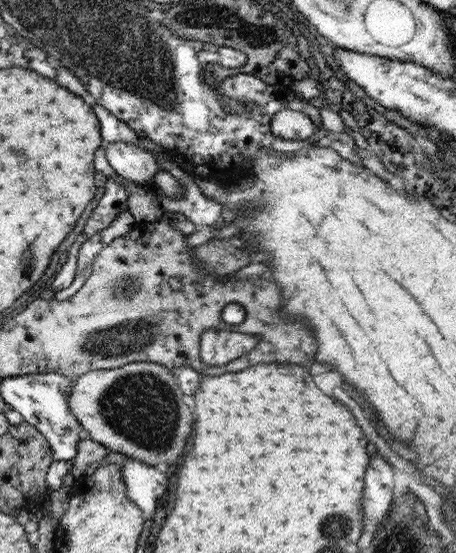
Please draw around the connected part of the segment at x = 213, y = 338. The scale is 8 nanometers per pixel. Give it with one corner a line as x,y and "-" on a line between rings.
207,329
201,334
200,358
210,366
224,366
251,352
257,338
225,329

